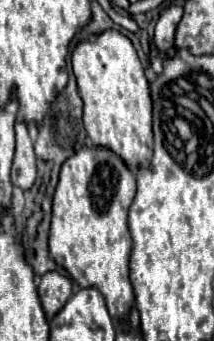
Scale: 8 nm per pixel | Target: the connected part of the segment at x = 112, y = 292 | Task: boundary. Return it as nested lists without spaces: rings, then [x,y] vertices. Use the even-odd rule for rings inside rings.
[[[83,145],[67,157],[53,193],[53,219],[49,251],[81,287],[97,287],[105,297],[111,317],[123,319],[135,295],[129,281],[131,235],[127,211],[135,197],[135,173],[107,147]]]

